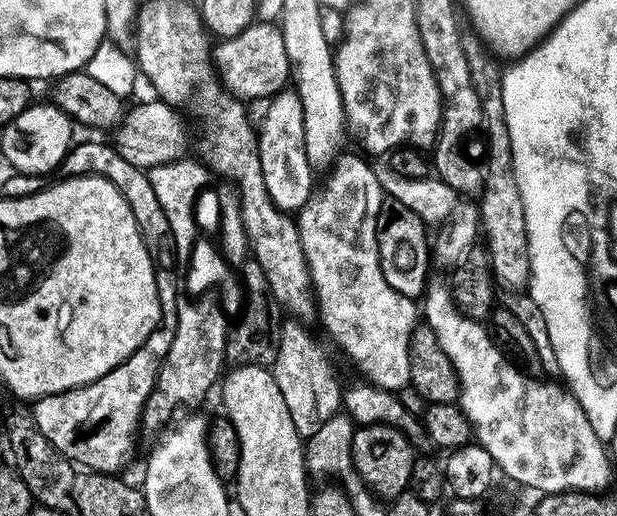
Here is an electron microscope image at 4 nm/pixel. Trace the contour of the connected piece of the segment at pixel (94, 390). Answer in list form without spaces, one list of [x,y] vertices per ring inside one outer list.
[[[160,326],[125,362],[84,388],[71,388],[34,401],[33,419],[45,438],[67,460],[93,472],[122,473],[131,456],[131,435],[141,424],[143,403],[155,388],[159,365],[171,345],[174,327]]]

